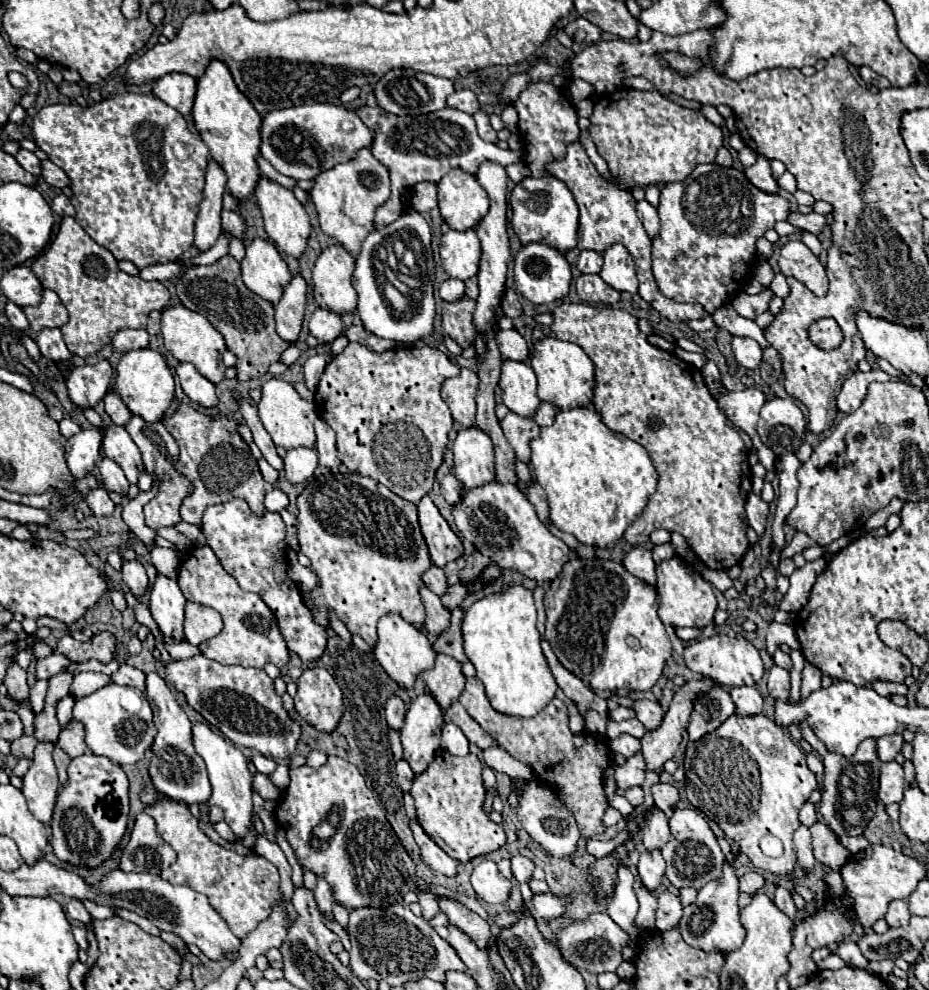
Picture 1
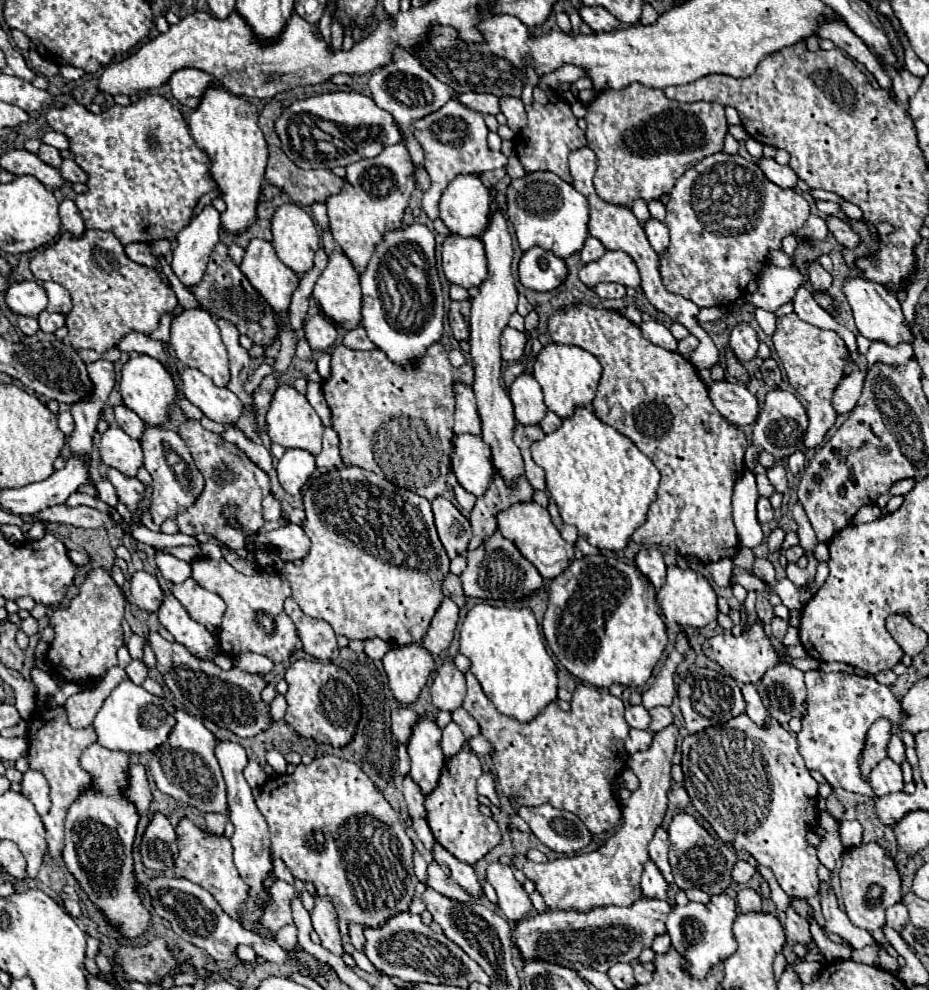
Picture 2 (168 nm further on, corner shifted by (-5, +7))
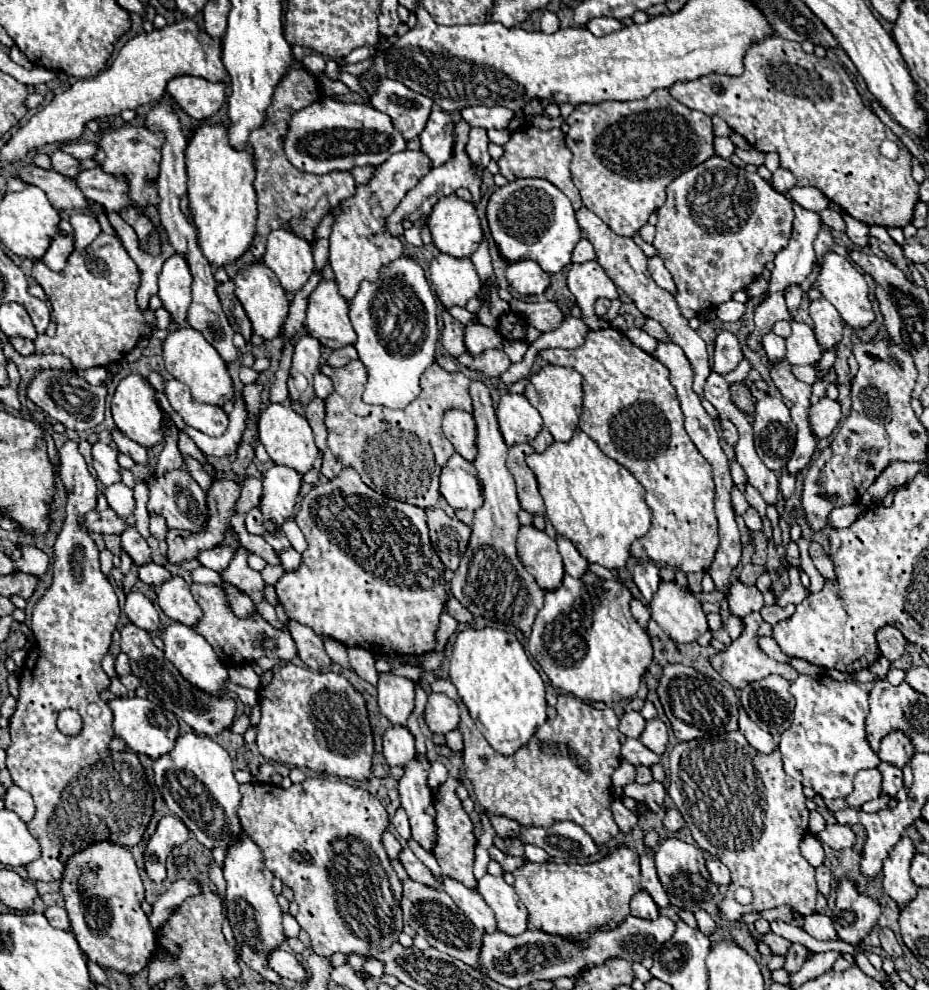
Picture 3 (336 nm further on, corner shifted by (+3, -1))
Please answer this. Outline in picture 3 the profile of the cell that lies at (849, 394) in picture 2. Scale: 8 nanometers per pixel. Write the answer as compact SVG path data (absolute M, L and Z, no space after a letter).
M828 397L820 399L816 405L808 409L808 423L816 439L830 437L834 427L840 421L840 405L838 401L832 401Z

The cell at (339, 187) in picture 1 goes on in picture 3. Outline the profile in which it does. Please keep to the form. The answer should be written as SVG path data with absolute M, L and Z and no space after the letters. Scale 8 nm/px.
M400 151L386 163L376 167L368 185L356 187L356 195L332 209L336 221L330 235L330 265L336 275L336 285L346 301L352 301L362 281L376 281L382 267L404 257L400 239L386 233L386 217L396 209L402 197L432 169L432 161L424 151Z

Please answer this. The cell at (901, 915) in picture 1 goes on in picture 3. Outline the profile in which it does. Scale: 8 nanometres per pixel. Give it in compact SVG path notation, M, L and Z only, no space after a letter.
M878 929L880 933L880 941L882 941L882 949L886 951L888 957L902 957L902 947L896 941L892 929Z

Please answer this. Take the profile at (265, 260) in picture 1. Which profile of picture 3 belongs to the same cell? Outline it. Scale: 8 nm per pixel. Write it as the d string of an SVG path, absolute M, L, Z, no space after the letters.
M254 261L252 265L246 265L244 269L238 271L236 279L234 279L234 285L236 285L236 297L240 299L250 323L252 323L252 331L254 335L262 337L262 339L274 339L280 335L280 329L286 321L286 315L288 315L288 297L286 297L286 291L282 289L278 277L274 275L272 269L268 269L262 261Z

